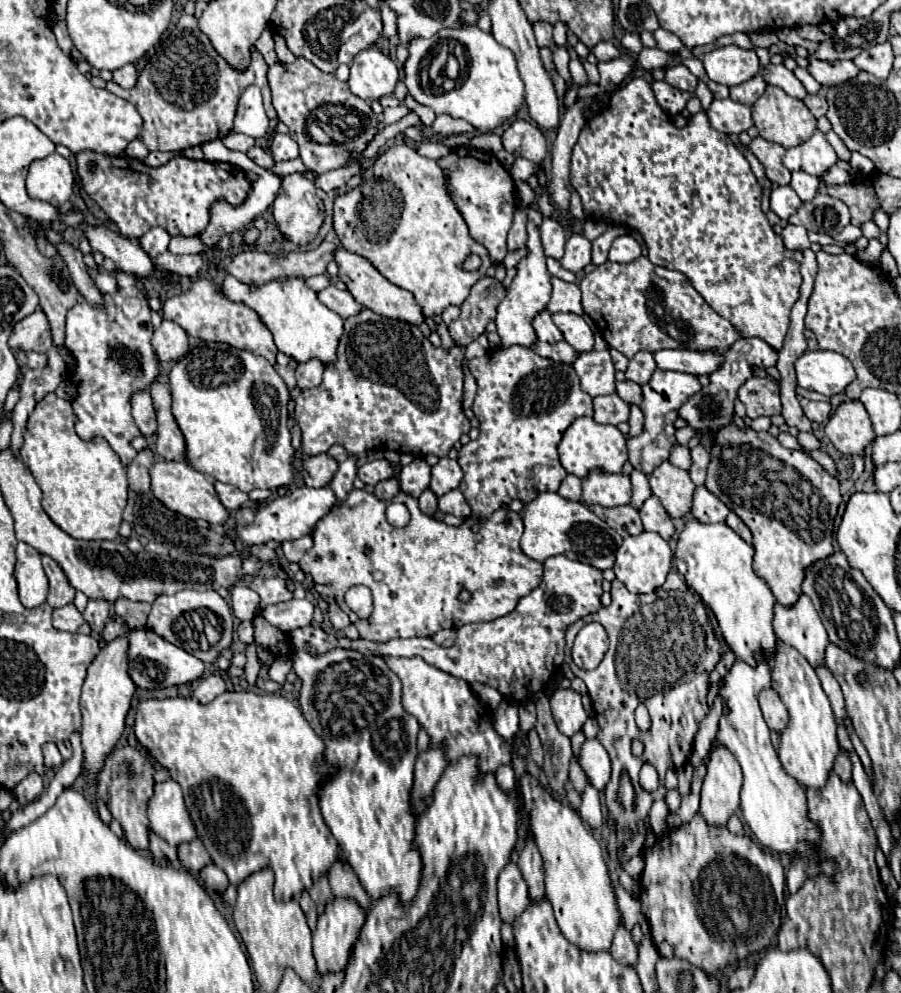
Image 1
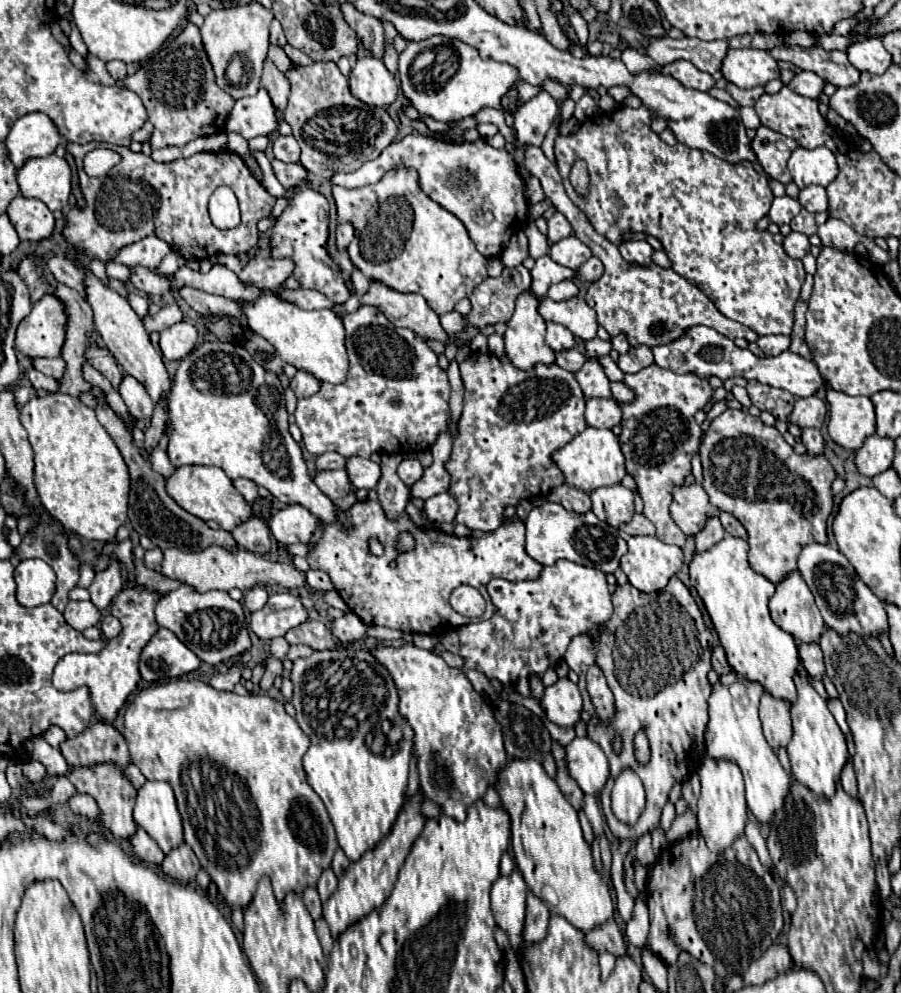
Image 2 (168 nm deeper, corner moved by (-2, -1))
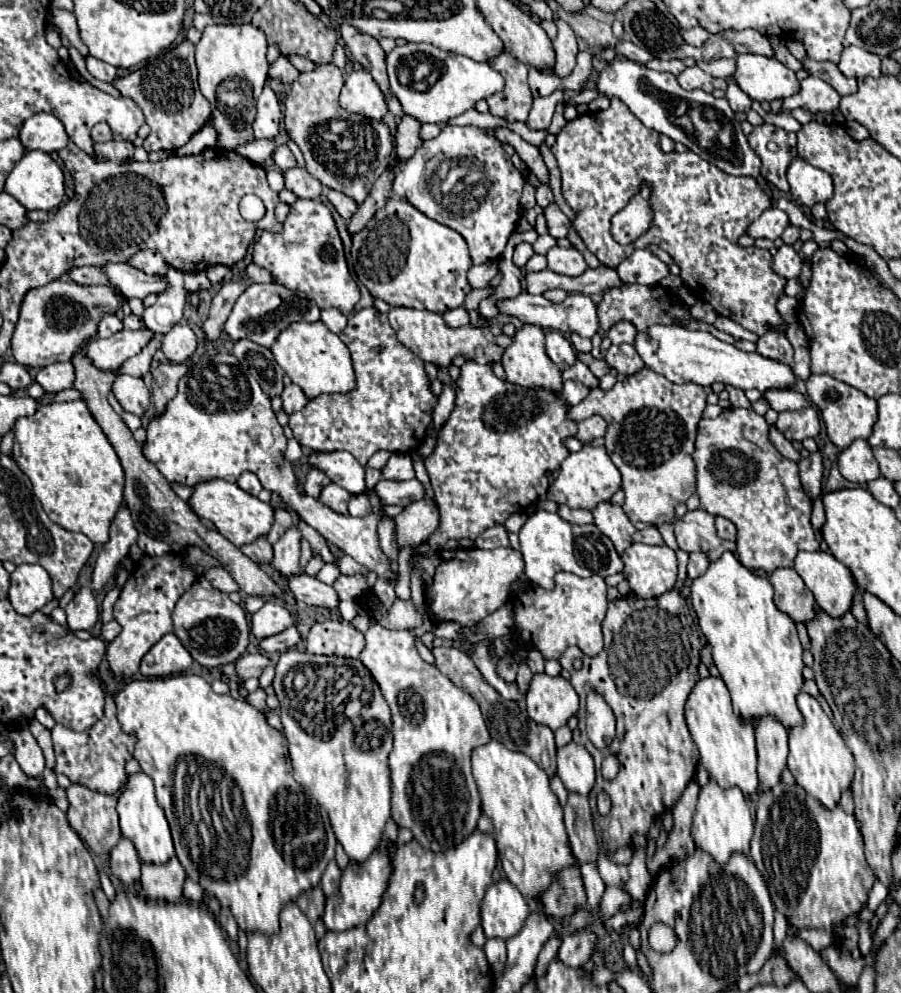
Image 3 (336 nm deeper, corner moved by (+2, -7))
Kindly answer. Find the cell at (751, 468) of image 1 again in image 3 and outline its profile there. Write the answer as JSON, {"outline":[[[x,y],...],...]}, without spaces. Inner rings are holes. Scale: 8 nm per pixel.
{"outline":[[[725,409],[715,419],[701,419],[697,429],[695,453],[697,465],[697,495],[701,507],[711,515],[721,515],[737,527],[737,555],[739,561],[755,571],[761,569],[771,575],[775,569],[793,567],[799,551],[819,551],[819,541],[811,527],[813,501],[799,481],[797,463],[785,459],[769,441],[769,425],[753,409]]]}

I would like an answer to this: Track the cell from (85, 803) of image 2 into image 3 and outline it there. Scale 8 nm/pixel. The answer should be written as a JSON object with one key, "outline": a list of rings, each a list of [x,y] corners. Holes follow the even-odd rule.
{"outline":[[[57,787],[55,791],[51,791],[49,793],[49,797],[51,797],[51,801],[63,811],[63,813],[67,813],[67,807],[69,807],[69,803],[67,803],[67,795],[65,795],[65,789],[61,789],[61,787]]]}

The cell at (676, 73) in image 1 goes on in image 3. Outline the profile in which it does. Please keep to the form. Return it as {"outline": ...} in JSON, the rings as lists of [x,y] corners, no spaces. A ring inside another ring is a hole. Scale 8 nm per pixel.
{"outline":[[[697,65],[685,69],[685,71],[677,77],[677,81],[679,81],[679,85],[681,85],[683,89],[687,89],[687,91],[691,91],[691,89],[703,89],[703,91],[707,91],[707,93],[713,91],[713,77],[707,75],[705,71],[701,71]]]}

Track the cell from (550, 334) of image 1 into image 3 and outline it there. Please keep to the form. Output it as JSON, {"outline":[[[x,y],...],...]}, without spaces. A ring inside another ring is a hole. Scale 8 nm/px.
{"outline":[[[547,331],[545,333],[545,351],[547,351],[549,359],[561,371],[577,361],[577,355],[575,355],[575,349],[573,349],[571,341],[565,335],[561,335],[559,331]]]}

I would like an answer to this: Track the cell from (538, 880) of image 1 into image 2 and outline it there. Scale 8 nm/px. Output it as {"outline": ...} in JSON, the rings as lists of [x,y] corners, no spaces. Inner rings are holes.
{"outline":[[[531,891],[527,893],[527,917],[525,917],[525,929],[523,929],[523,941],[527,943],[539,943],[547,937],[547,925],[549,925],[549,909],[535,897]]]}

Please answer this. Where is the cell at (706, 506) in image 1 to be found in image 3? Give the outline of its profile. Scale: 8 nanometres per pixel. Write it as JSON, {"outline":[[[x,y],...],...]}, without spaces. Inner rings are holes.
{"outline":[[[699,551],[699,553],[691,553],[689,555],[689,565],[687,565],[687,575],[691,579],[699,577],[705,573],[705,569],[709,567],[709,555],[705,551]]]}

